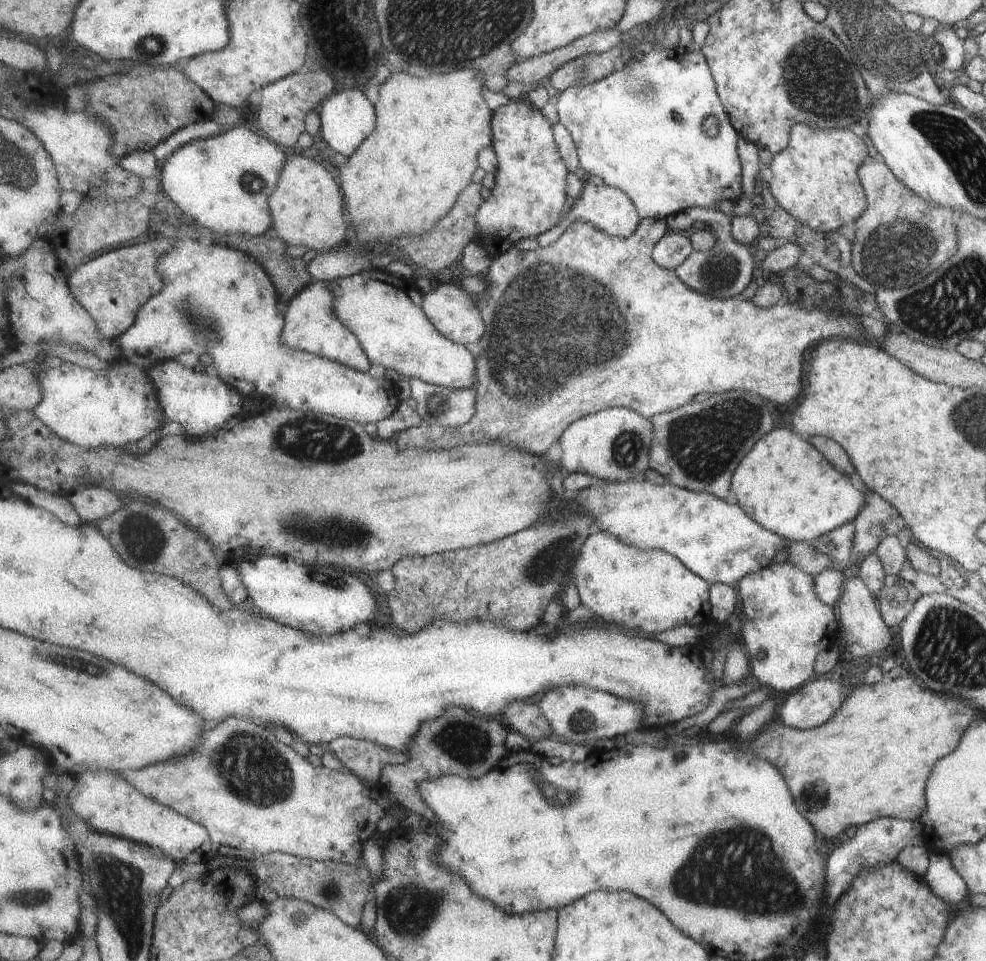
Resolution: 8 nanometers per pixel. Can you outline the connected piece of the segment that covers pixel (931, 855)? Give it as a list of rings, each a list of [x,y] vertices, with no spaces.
[[[928,852],[928,868],[922,878],[929,891],[949,907],[955,906],[962,898],[968,896],[963,880],[951,868],[946,853]]]

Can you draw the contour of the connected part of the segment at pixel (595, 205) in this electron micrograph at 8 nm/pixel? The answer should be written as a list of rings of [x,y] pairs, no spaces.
[[[584,184],[582,195],[573,204],[575,218],[589,221],[614,237],[630,237],[643,219],[628,194],[607,184]]]

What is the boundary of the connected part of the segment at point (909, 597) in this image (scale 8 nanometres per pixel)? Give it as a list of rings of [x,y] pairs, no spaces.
[[[885,574],[883,587],[875,599],[882,622],[888,628],[899,625],[913,608],[917,598],[919,594],[909,582],[897,575]]]

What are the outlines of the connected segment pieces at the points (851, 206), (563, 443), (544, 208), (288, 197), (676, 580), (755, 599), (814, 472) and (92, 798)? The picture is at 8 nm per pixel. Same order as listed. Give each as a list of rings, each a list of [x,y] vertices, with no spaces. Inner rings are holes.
[[[794,124],[784,149],[772,155],[768,189],[775,202],[796,221],[816,233],[830,233],[856,221],[865,210],[864,190],[856,170],[866,159],[863,141],[849,130],[819,130]]]
[[[607,408],[573,422],[560,441],[560,466],[567,473],[595,476],[603,482],[627,482],[650,469],[655,428],[651,419],[629,408]]]
[[[518,102],[495,110],[492,147],[499,164],[495,187],[476,216],[476,238],[493,257],[500,257],[519,240],[537,238],[561,222],[561,212],[567,208],[567,176],[569,167],[561,160],[552,125],[531,103]]]
[[[296,151],[290,152],[278,187],[270,196],[270,211],[274,218],[271,233],[289,245],[300,244],[315,248],[317,252],[344,247],[350,226],[345,200],[336,173],[323,161],[306,158]]]
[[[596,531],[587,540],[570,577],[575,578],[575,584],[579,588],[581,605],[591,610],[595,620],[603,620],[605,624],[619,624],[627,630],[641,628],[643,634],[651,635],[685,625],[699,627],[713,620],[710,616],[710,604],[707,604],[705,579],[699,578],[665,550],[643,550],[639,546],[623,542],[609,532]]]
[[[771,562],[763,569],[743,577],[737,582],[737,590],[745,616],[745,622],[741,624],[741,640],[751,658],[751,675],[769,688],[791,693],[814,678],[813,664],[817,654],[830,646],[830,642],[837,642],[840,635],[832,607],[823,604],[813,590],[813,577],[795,568],[791,562]]]
[[[779,426],[755,442],[755,450],[751,450],[751,454],[743,458],[743,466],[735,470],[735,482],[730,482],[730,490],[735,494],[737,506],[765,530],[794,542],[811,542],[857,518],[865,504],[865,493],[851,483],[850,476],[835,472],[805,438],[791,432],[788,427]]]
[[[99,772],[99,774],[81,774],[68,794],[68,806],[81,816],[92,830],[102,834],[113,834],[115,837],[129,838],[132,842],[161,850],[165,857],[173,858],[177,863],[202,862],[207,864],[216,858],[210,832],[205,826],[178,814],[145,794],[141,794],[135,786],[125,779],[117,778],[115,772]]]

